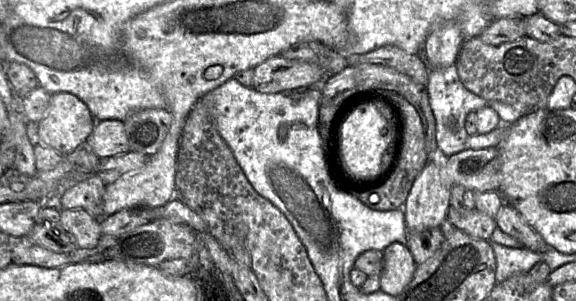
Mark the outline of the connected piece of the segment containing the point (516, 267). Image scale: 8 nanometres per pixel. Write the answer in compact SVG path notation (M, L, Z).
M488 240L496 258L496 283L500 283L517 273L527 273L542 261L542 254L523 247L506 247Z

